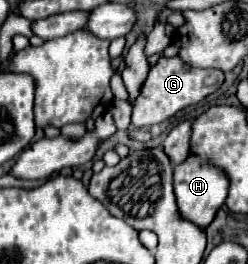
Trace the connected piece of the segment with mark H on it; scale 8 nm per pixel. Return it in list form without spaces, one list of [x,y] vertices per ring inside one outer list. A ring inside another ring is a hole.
[[[190,152],[190,156],[182,164],[176,164],[174,168],[174,192],[180,214],[202,228],[206,228],[212,222],[218,208],[226,202],[228,188],[230,188],[228,176],[222,174],[220,168],[214,168],[214,164],[202,164],[202,160],[194,156],[194,152]]]

